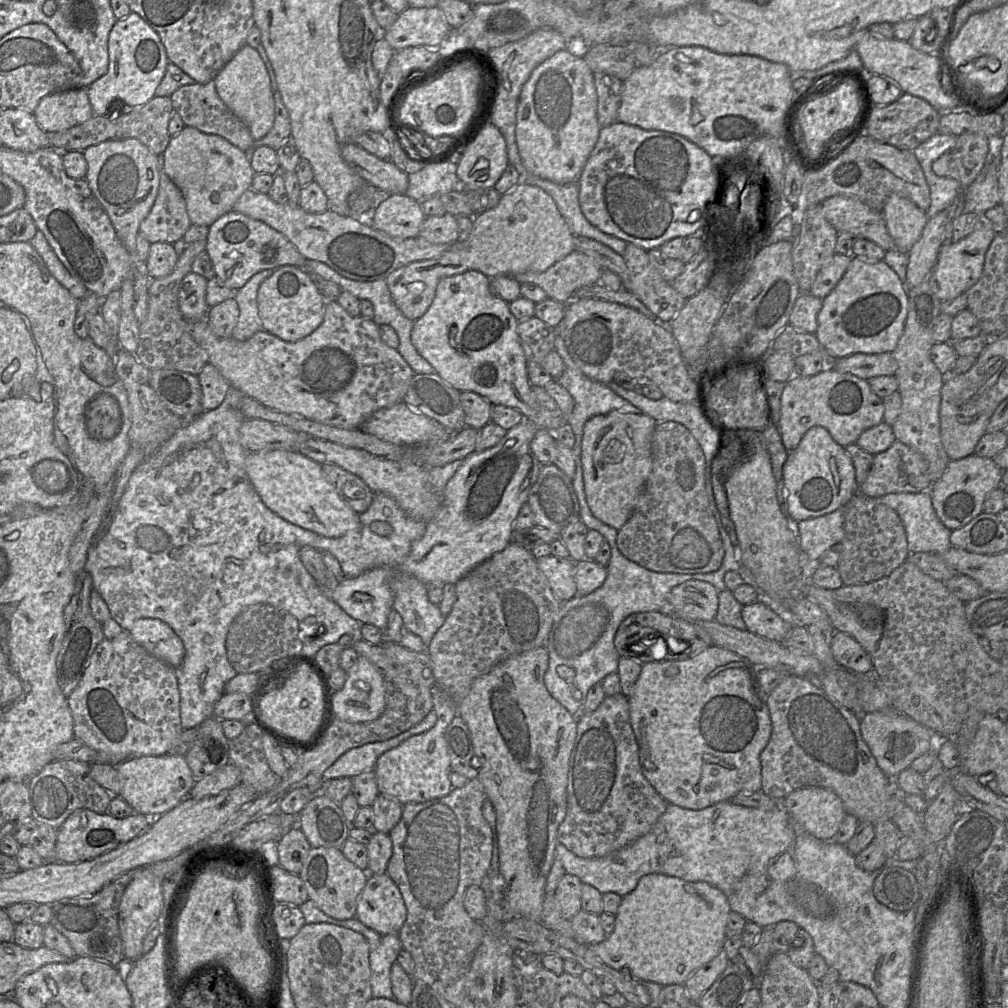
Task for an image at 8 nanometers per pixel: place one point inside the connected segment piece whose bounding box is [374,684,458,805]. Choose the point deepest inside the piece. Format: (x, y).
(418, 770)

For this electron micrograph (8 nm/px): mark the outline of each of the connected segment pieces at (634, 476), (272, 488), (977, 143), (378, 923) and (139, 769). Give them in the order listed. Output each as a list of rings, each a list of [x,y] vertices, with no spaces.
[[[612,410],[588,419],[583,427],[581,464],[587,504],[592,514],[604,524],[620,530],[634,511],[652,467],[652,434],[657,422],[646,414]]]
[[[275,450],[251,452],[246,457],[246,473],[263,503],[281,518],[325,537],[340,537],[359,525],[356,513],[337,493],[325,477],[322,466],[299,452]]]
[[[974,133],[959,135],[956,144],[932,164],[940,177],[959,181],[966,189],[978,177],[988,160],[990,139]]]
[[[387,873],[369,874],[357,900],[356,917],[382,934],[398,934],[405,923],[407,908],[402,894]]]
[[[161,755],[141,756],[124,760],[116,766],[121,790],[119,796],[135,813],[143,815],[164,814],[176,807],[196,783],[196,778],[187,764],[185,756]]]

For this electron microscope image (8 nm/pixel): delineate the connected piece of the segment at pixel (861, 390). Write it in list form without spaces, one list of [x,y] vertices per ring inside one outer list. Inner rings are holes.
[[[826,367],[813,376],[793,375],[785,383],[780,397],[778,429],[788,452],[796,449],[802,436],[814,426],[827,429],[837,444],[846,447],[854,444],[864,430],[882,423],[883,415],[884,400],[871,390],[868,380]]]

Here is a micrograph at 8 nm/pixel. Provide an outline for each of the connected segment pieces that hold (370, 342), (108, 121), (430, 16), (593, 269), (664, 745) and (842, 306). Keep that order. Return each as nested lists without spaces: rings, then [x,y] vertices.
[[[327,301],[322,324],[312,334],[298,342],[285,342],[280,338],[266,332],[265,330],[255,333],[251,338],[245,341],[238,341],[233,337],[220,338],[212,332],[208,324],[207,317],[199,321],[189,322],[189,326],[195,341],[203,350],[206,351],[208,355],[208,363],[214,365],[219,370],[222,376],[229,383],[230,387],[242,392],[244,395],[250,396],[263,406],[274,411],[292,416],[301,416],[308,420],[316,421],[340,429],[361,430],[362,425],[375,412],[402,403],[412,378],[417,375],[413,372],[403,357],[398,353],[397,349],[388,347],[381,340],[378,325],[376,325],[373,320],[368,320],[361,316],[352,317],[336,301]]]
[[[153,97],[141,107],[129,108],[126,113],[111,112],[108,116],[96,116],[84,123],[76,125],[61,132],[47,133],[50,147],[65,153],[68,151],[84,151],[90,146],[105,142],[106,140],[124,140],[135,138],[143,143],[155,155],[161,155],[166,150],[171,136],[168,124],[174,109],[170,97]]]
[[[408,6],[388,29],[382,30],[382,37],[395,51],[415,46],[437,49],[451,30],[443,11],[437,6]]]
[[[574,250],[543,272],[524,272],[514,278],[520,284],[535,284],[545,291],[547,298],[567,304],[582,287],[599,283],[601,272],[593,258]]]
[[[711,645],[686,660],[662,660],[642,665],[628,697],[630,723],[645,778],[668,803],[703,809],[738,793],[761,790],[760,754],[771,731],[771,718],[757,682],[757,666],[725,648]]]
[[[853,257],[834,289],[822,299],[814,336],[834,358],[855,353],[891,353],[903,332],[908,290],[884,260],[870,263]]]

